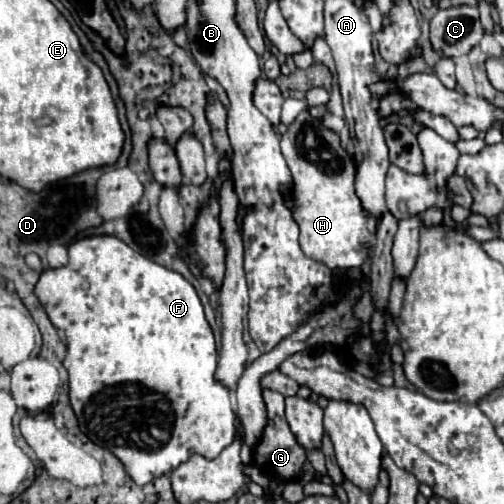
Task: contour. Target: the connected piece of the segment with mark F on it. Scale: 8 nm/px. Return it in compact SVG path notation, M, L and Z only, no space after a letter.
M91 236L91 238L77 240L69 246L69 264L67 266L57 268L57 270L49 268L41 274L41 278L35 286L35 294L41 300L53 326L65 330L67 352L63 366L69 375L69 400L72 409L75 410L75 416L79 420L81 432L97 446L103 446L111 454L115 454L123 462L127 474L137 484L143 486L143 484L153 482L159 476L173 472L179 464L189 460L189 456L193 452L201 452L203 456L215 458L215 456L219 456L219 452L223 448L227 448L233 440L239 438L237 424L235 424L235 412L233 412L231 400L229 400L229 390L215 378L217 344L215 344L213 330L205 318L203 304L201 304L195 288L179 272L173 272L165 266L159 266L153 260L147 260L145 256L141 256L139 252L133 252L123 240L119 240L115 236Z

